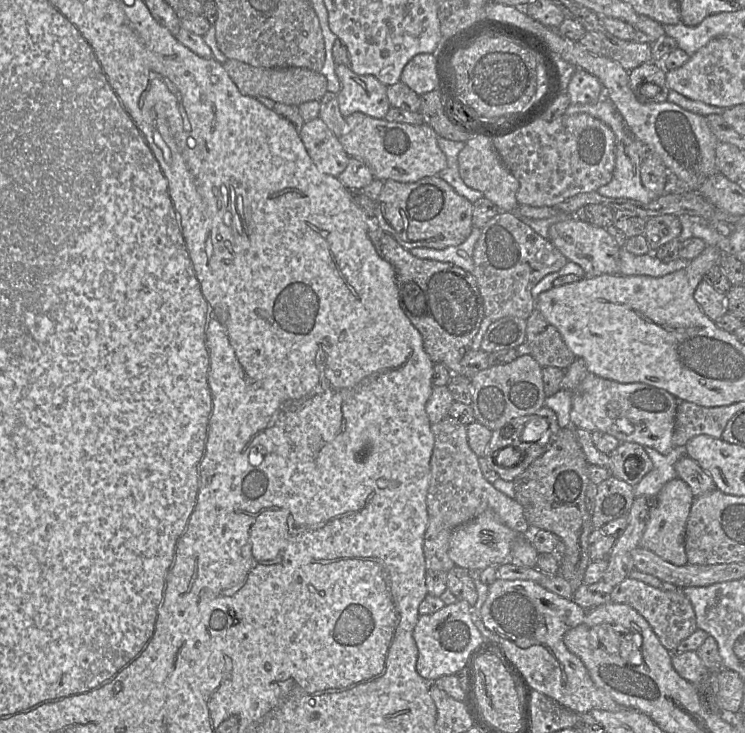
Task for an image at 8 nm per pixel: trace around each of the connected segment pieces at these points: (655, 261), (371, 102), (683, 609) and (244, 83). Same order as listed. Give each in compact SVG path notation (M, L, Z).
M625 248L620 249L621 275L645 275L650 277L662 277L685 267L689 262L676 259L668 263L660 261L653 252L644 255L634 255Z
M336 65L335 74L340 82L339 111L345 119L356 112L385 118L391 108L386 85L372 75L358 75L346 65Z
M627 577L613 587L610 601L626 604L635 609L649 623L661 644L671 653L676 650L684 639L698 629L694 609L682 589L661 590L642 581Z
M226 60L222 64L239 92L250 97L263 96L287 105L301 105L308 101L319 101L327 90L327 78L320 72L305 68L267 69L250 66L237 60Z

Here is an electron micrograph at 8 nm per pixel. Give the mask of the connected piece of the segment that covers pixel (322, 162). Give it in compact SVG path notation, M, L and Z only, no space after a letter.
M320 117L305 122L299 134L307 153L322 173L338 177L346 169L350 156Z

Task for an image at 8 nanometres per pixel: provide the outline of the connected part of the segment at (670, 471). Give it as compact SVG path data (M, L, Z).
M651 447L643 448L652 461L653 468L634 486L634 495L653 499L667 482L677 478L675 464L681 457L686 456L686 448L673 447L668 455L662 455Z

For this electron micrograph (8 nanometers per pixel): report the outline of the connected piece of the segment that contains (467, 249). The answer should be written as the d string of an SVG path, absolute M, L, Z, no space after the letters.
M473 227L467 239L459 245L449 246L444 249L416 247L409 251L418 258L450 262L471 273L474 268L473 251L480 234L481 229Z

